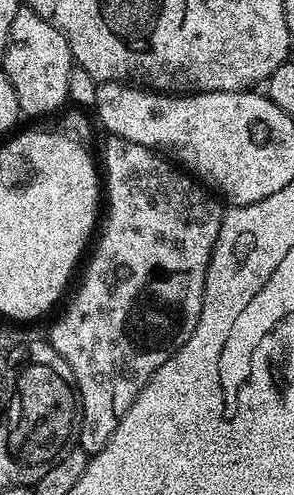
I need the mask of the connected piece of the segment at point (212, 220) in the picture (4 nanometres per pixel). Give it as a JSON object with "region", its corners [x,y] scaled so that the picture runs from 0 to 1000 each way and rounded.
{"region":[[[378,275],[357,277],[357,281],[354,335],[367,341],[367,360],[361,352],[367,451],[357,453],[354,467],[340,473],[340,491],[330,493],[327,507],[316,509],[313,523],[303,525],[299,539],[286,545],[286,564],[276,566],[272,580],[262,582],[259,596],[245,602],[245,612],[221,622],[218,636],[167,663],[163,675],[156,675],[160,691],[187,703],[197,719],[211,719],[211,727],[224,727],[224,735],[238,735],[238,743],[252,752],[252,768],[272,794],[265,901],[306,921],[347,913],[347,905],[361,905],[361,897],[374,897],[374,881],[388,881],[388,865],[401,865],[401,857],[415,857],[415,840],[429,840],[429,832],[442,832],[442,816],[456,816],[456,808],[469,808],[469,792],[483,792],[483,784],[503,774],[510,760],[524,760],[531,745],[551,735],[565,735],[565,727],[592,707],[619,695],[633,695],[633,687],[646,687],[687,630],[701,549],[721,523],[721,503],[735,491],[735,479],[755,461],[765,428],[765,418],[663,358],[643,356],[622,341],[602,339],[568,317],[548,315],[534,305],[497,299],[483,291],[456,291],[456,283]]]}

